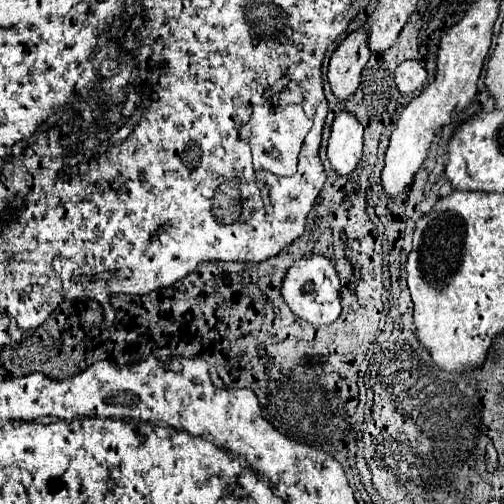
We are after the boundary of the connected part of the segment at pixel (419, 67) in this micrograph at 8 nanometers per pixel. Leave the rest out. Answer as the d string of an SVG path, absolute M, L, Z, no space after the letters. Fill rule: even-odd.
M406 60L396 68L396 86L402 94L410 94L426 84L428 72L420 60Z

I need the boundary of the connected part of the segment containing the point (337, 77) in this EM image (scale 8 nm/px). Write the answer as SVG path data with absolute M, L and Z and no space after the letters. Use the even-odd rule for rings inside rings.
M356 30L334 50L328 66L328 82L338 100L348 100L360 86L360 74L368 64L370 50L364 42L368 34Z

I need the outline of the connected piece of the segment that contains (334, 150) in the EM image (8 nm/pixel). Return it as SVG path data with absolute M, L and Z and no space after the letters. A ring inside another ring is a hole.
M342 112L334 118L326 154L338 176L348 176L358 166L362 156L362 126L352 114Z

